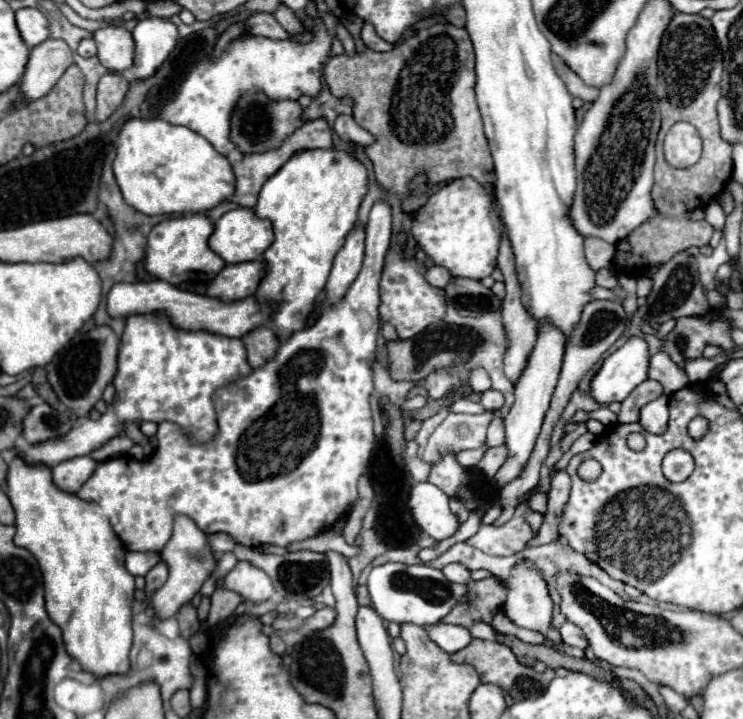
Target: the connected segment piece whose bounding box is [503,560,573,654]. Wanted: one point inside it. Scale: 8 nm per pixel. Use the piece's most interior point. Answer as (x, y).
(528, 604)

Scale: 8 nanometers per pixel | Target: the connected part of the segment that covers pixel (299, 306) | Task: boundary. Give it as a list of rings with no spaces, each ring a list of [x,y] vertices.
[[[339,148],[303,150],[291,156],[281,170],[263,184],[255,212],[273,222],[275,240],[263,256],[267,274],[255,296],[259,300],[279,302],[271,316],[279,338],[305,328],[313,302],[327,284],[333,258],[357,222],[365,194],[367,168],[351,152]]]

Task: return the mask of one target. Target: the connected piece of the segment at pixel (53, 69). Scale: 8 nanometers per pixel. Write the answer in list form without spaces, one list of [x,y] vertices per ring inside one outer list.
[[[49,38],[39,46],[35,46],[31,50],[25,74],[19,84],[23,100],[33,102],[45,96],[71,64],[73,58],[69,46],[63,40]]]

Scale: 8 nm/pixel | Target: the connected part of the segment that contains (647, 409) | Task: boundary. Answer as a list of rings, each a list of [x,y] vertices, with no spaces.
[[[659,396],[657,400],[653,400],[641,408],[639,424],[651,434],[663,434],[667,430],[667,420],[669,420],[667,396]]]

